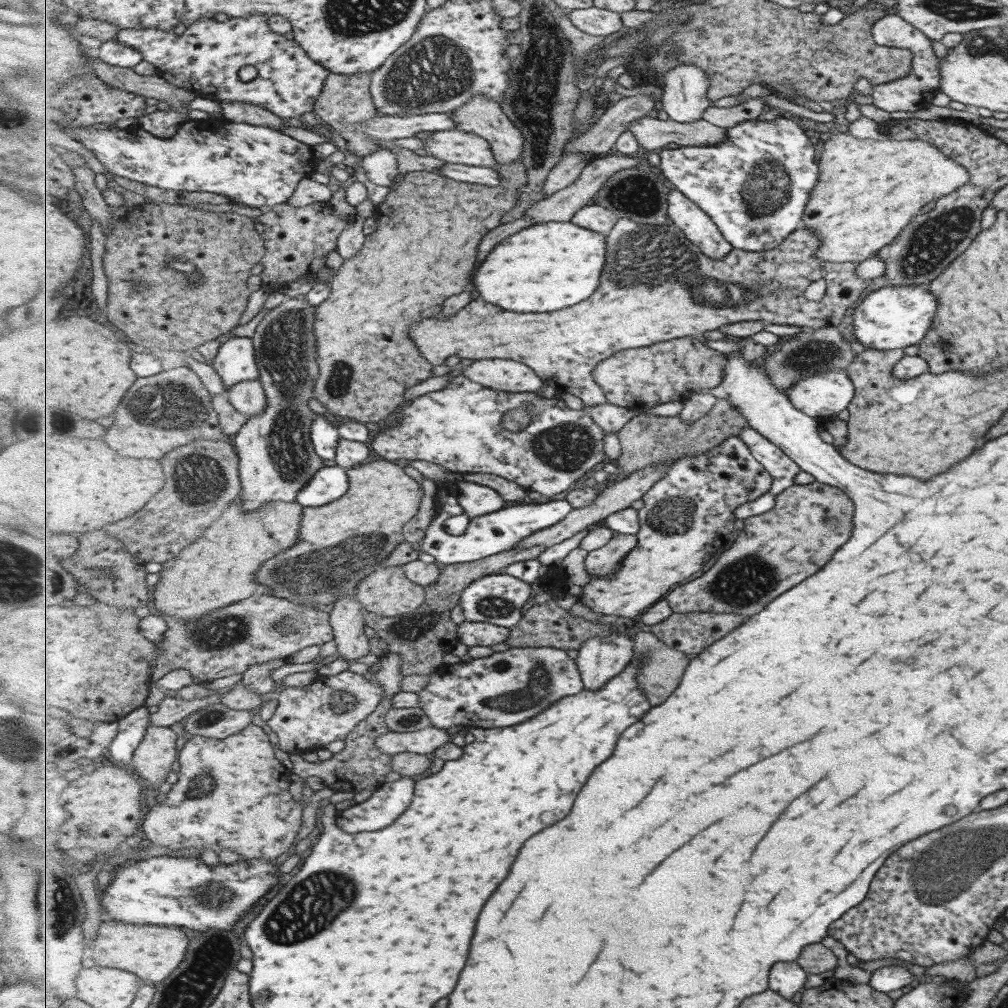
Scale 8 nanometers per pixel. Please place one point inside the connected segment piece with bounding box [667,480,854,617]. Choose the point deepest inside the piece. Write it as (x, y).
(775, 551)

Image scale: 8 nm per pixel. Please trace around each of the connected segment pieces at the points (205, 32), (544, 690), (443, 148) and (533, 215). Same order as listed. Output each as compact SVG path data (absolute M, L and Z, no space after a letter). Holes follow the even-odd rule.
M255 14L249 15L247 17L231 17L228 21L225 22L217 22L215 18L209 17L207 19L201 19L197 23L190 24L186 27L186 30L183 31L181 35L175 34L175 32L171 31L163 31L161 29L122 29L119 34L117 34L117 38L114 40L119 41L119 43L123 43L129 45L133 48L139 49L144 54L144 60L147 62L151 62L158 68L158 73L161 77L165 78L165 80L169 80L171 84L175 84L179 86L179 88L186 88L187 90L191 90L196 93L198 96L211 98L220 102L247 102L249 104L255 104L255 106L261 106L261 108L267 108L267 110L271 110L273 114L277 114L277 116L281 116L281 118L296 118L299 116L303 116L303 114L307 114L307 112L311 112L314 110L315 103L318 102L319 96L322 95L323 89L326 87L327 78L332 73L331 70L327 69L327 67L323 67L322 64L319 64L318 61L313 60L307 51L303 49L302 44L299 44L299 41L295 39L289 40L287 36L283 36L283 34L276 33L274 29L270 27L269 18L271 16L267 14ZM243 66L254 66L258 70L258 75L252 81L242 82L241 78L239 78L239 72L241 72L241 68Z
M510 647L502 652L475 658L469 662L457 660L431 672L430 686L419 692L423 708L431 719L431 726L477 726L505 728L515 726L546 712L567 696L586 690L578 661L559 648Z
M461 129L443 130L432 133L423 142L415 136L411 138L395 138L395 140L377 140L381 149L404 148L417 150L428 149L431 155L451 164L466 164L469 166L484 166L491 168L497 164L493 149L487 139L474 132Z
M614 151L611 155L603 158L591 160L589 165L583 169L583 173L571 186L567 186L563 190L553 194L551 197L542 198L538 204L533 206L523 218L532 220L534 225L551 223L551 222L570 222L574 215L593 202L593 196L601 190L605 182L613 176L613 174L629 168L637 168L644 166L645 160L639 159L638 155L627 156Z

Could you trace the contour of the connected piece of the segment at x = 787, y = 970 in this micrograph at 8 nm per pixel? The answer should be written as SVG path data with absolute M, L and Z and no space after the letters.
M797 961L775 963L770 972L770 989L781 993L785 999L793 998L797 992L804 990L803 969Z

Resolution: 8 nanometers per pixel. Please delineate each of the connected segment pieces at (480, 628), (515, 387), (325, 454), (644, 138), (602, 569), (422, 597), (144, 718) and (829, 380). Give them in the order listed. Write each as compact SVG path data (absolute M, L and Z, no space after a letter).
M466 620L459 625L459 640L467 647L471 646L495 646L505 643L511 636L511 629L497 626L488 622L471 622Z
M505 357L473 361L463 369L462 374L487 388L505 392L536 393L545 384L534 368Z
M315 413L315 422L311 423L312 441L315 451L325 460L336 460L337 446L341 439L339 427L328 414Z
M643 117L634 120L629 130L635 134L643 150L656 152L673 146L713 145L725 141L726 126L715 126L707 120L682 123L671 119Z
M616 533L607 546L589 552L585 559L588 573L593 576L609 576L609 578L615 576L627 556L637 546L637 535Z
M400 566L379 568L359 583L357 599L367 607L367 611L383 617L411 614L426 602L426 588L412 581Z
M140 707L119 721L119 734L109 748L108 758L118 764L133 769L134 755L150 727L151 712Z
M828 369L827 372L811 372L807 378L803 378L787 392L795 407L807 413L817 420L818 423L828 424L836 418L838 412L847 408L849 400L853 396L853 385L846 370Z

